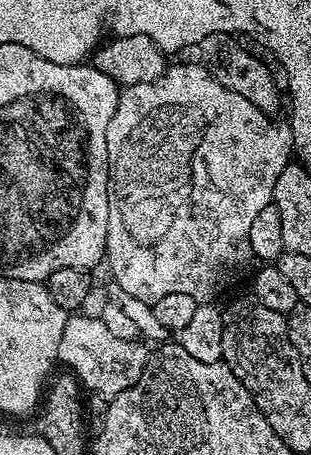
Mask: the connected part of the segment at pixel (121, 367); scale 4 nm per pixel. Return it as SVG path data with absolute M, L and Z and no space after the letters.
M84 315L69 316L66 327L62 327L62 339L58 339L59 364L64 364L85 390L93 389L104 399L114 398L138 383L150 356L149 346L139 340L117 339L99 316L80 316Z

